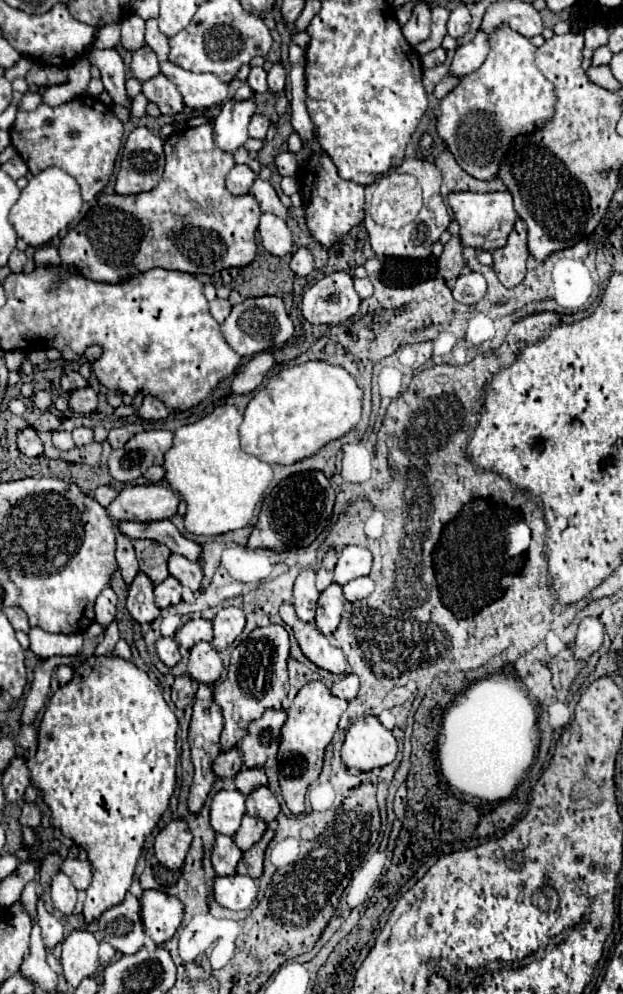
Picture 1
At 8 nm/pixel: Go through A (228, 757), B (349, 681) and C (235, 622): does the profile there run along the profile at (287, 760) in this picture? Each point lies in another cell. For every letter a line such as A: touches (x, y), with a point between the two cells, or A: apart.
A: apart
B: touches (335, 695)
C: apart

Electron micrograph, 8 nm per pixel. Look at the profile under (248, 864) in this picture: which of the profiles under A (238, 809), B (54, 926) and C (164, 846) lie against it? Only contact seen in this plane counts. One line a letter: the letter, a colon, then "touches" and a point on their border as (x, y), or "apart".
A: apart
B: apart
C: apart

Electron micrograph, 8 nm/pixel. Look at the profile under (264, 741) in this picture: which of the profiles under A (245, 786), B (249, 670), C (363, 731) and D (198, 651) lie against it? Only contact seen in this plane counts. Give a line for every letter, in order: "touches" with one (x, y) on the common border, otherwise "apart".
A: touches (254, 767)
B: touches (256, 719)
C: apart
D: apart

